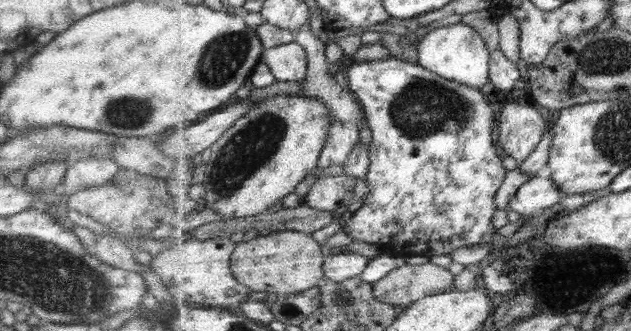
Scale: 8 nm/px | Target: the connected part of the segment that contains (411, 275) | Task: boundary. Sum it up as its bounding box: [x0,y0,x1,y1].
[374,263,455,307]

